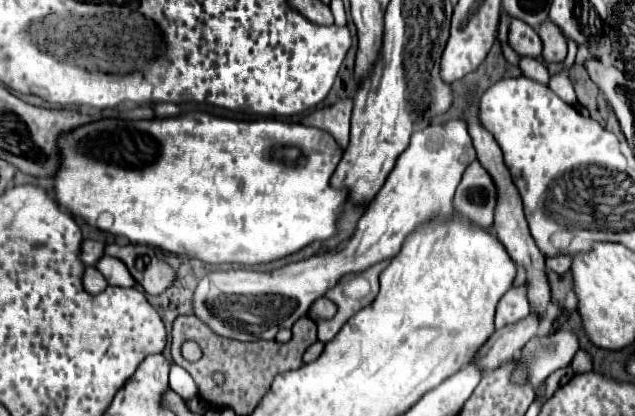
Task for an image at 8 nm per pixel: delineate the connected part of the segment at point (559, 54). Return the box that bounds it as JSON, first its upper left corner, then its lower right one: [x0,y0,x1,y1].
[538,19,566,63]

